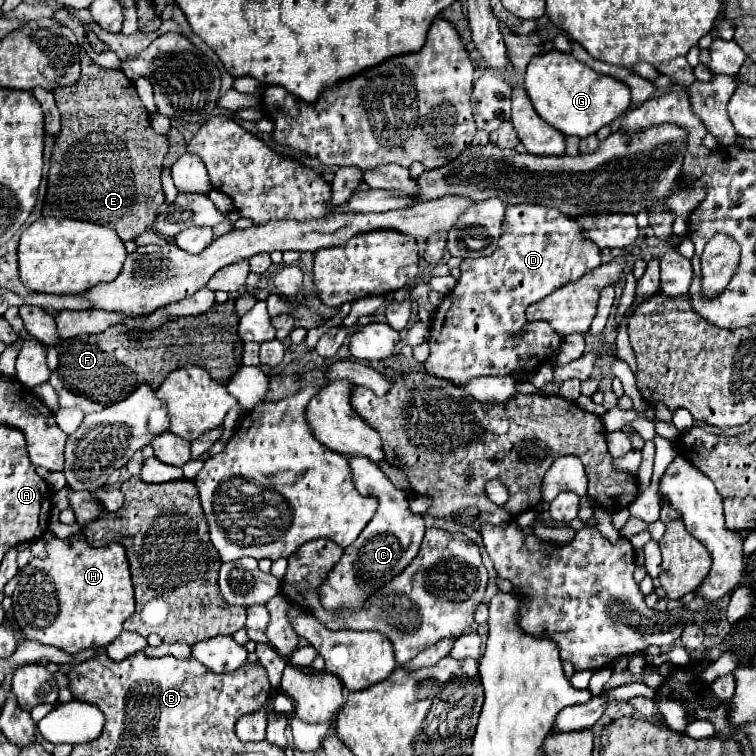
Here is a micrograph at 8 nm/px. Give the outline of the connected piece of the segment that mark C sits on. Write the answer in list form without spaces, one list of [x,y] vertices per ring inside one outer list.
[[[349,457],[349,465],[353,469],[357,491],[365,497],[375,497],[379,505],[373,519],[345,549],[341,561],[329,573],[327,581],[319,587],[319,597],[325,609],[329,609],[333,615],[343,607],[361,607],[377,587],[385,585],[391,577],[401,573],[415,559],[425,533],[423,517],[411,513],[407,493],[397,489],[375,463],[367,461],[365,457]]]

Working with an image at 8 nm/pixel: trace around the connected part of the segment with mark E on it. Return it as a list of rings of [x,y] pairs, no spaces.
[[[81,49],[81,77],[69,87],[57,87],[55,101],[61,111],[61,131],[55,137],[53,157],[49,167],[49,185],[43,203],[43,217],[69,217],[83,219],[97,225],[109,225],[117,231],[123,241],[133,241],[145,233],[155,217],[157,209],[163,205],[165,195],[161,189],[159,173],[163,167],[163,157],[169,149],[167,139],[153,131],[149,123],[149,113],[135,93],[135,85],[119,69],[103,69],[95,65],[89,55]]]

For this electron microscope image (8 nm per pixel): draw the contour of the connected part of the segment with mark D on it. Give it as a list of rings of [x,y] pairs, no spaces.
[[[533,203],[507,205],[501,237],[493,255],[481,259],[463,259],[461,277],[455,289],[437,307],[437,315],[431,323],[431,355],[425,363],[427,373],[459,385],[463,381],[469,381],[471,377],[517,375],[521,371],[531,373],[533,369],[541,367],[547,357],[551,359],[555,349],[561,345],[561,339],[555,337],[555,331],[545,321],[527,321],[525,309],[531,303],[551,295],[555,289],[577,281],[579,277],[583,277],[583,273],[599,267],[599,261],[601,251],[595,249],[595,245],[591,245],[591,241],[587,241],[583,233],[579,233],[577,221],[569,219],[561,211]]]

